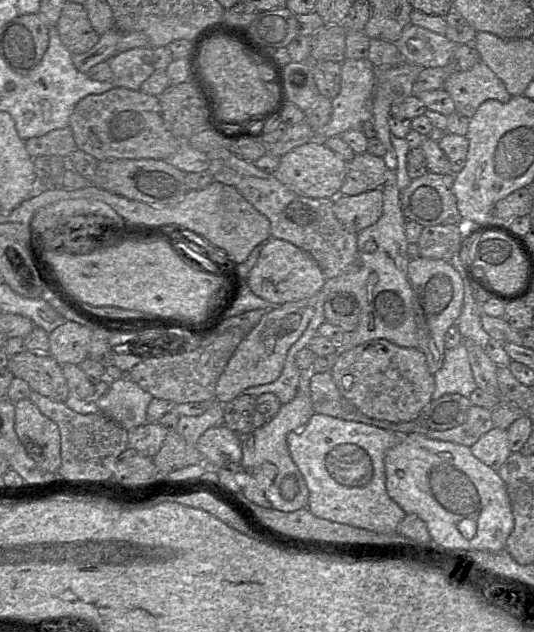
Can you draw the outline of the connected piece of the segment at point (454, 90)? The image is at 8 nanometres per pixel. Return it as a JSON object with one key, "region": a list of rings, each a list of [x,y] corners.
{"region":[[[483,60],[467,71],[449,73],[443,88],[451,96],[455,111],[467,118],[471,118],[486,100],[507,103],[512,97],[502,80]]]}

